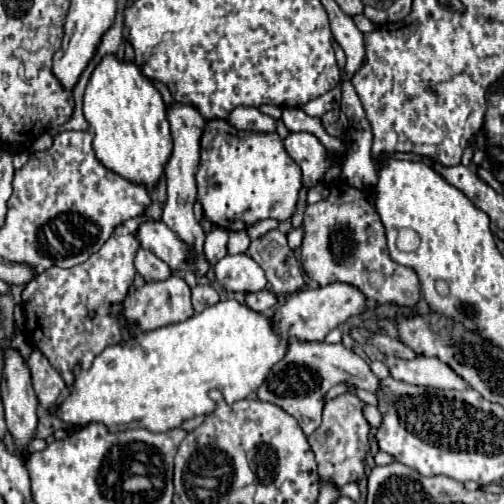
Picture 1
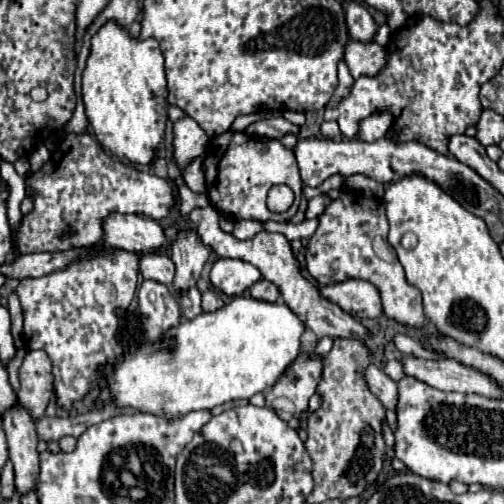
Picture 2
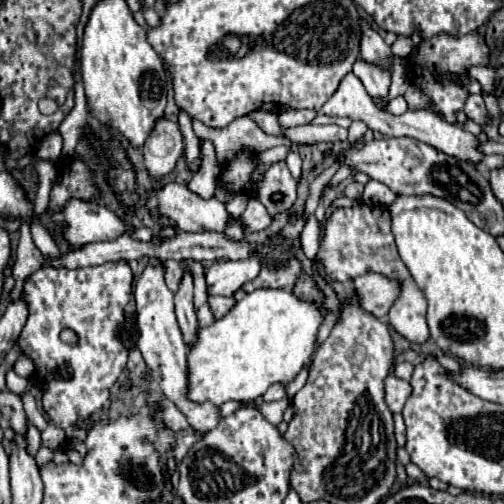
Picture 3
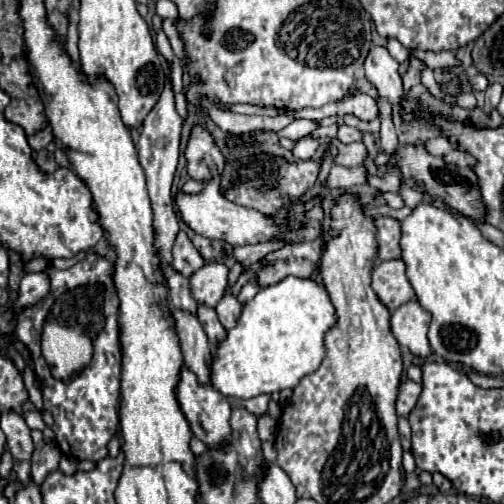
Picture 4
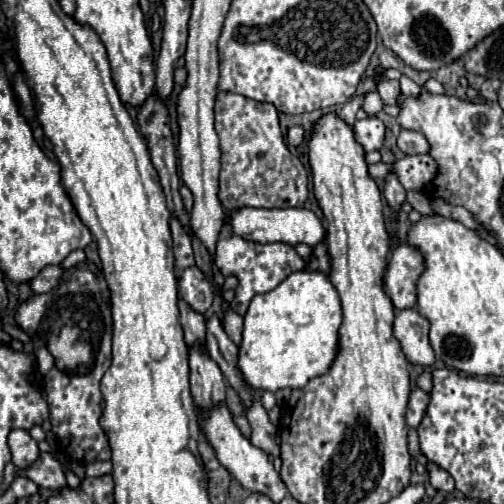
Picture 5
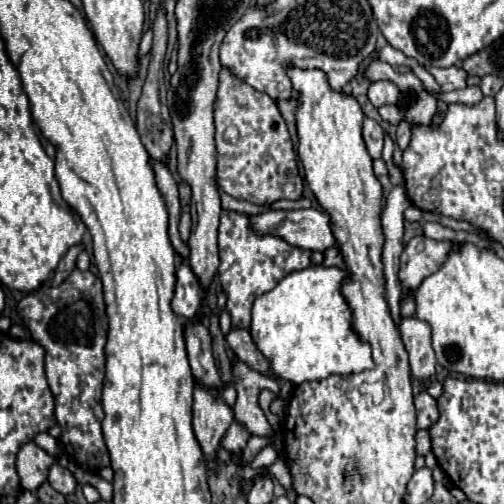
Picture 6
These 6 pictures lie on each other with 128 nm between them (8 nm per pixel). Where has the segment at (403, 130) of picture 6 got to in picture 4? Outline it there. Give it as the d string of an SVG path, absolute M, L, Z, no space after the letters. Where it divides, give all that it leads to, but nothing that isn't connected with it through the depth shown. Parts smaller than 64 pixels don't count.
M438 136L438 138L430 138L430 140L426 140L426 142L424 142L424 148L426 148L426 152L432 154L432 156L444 156L444 154L450 152L454 146L452 146L446 138Z

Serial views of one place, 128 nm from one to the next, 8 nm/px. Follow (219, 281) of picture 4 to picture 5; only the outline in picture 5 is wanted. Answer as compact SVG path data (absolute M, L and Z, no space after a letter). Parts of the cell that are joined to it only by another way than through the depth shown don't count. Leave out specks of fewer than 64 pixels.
M190 266L180 272L178 294L192 310L204 314L212 306L214 284L196 266Z

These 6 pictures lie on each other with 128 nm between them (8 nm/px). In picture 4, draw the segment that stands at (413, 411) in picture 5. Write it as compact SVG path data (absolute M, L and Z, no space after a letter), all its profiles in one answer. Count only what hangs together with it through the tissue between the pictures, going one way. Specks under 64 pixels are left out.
M404 380L400 384L400 392L398 392L398 402L396 402L396 410L398 410L398 416L402 418L408 418L412 408L416 406L416 400L420 396L420 384L412 382L412 380Z

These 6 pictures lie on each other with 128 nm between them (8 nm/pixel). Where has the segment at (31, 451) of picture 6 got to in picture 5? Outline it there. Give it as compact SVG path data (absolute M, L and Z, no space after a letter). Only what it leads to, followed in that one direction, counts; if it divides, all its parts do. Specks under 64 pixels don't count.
M12 430L8 436L8 446L12 450L12 464L20 470L32 466L32 462L40 456L36 440L26 430Z

